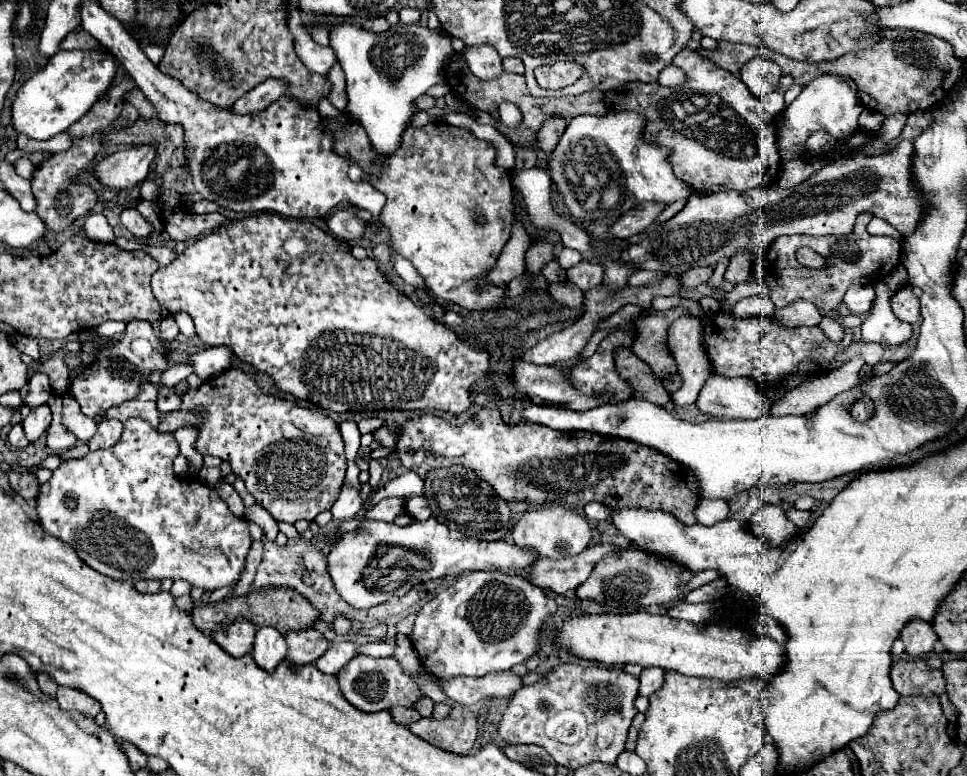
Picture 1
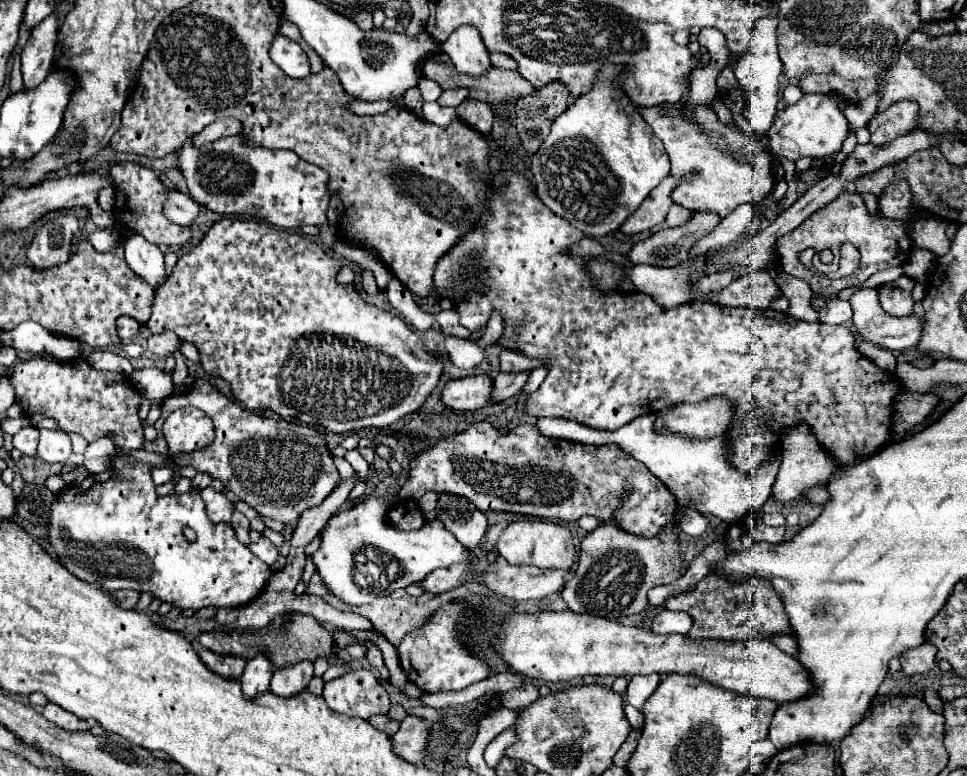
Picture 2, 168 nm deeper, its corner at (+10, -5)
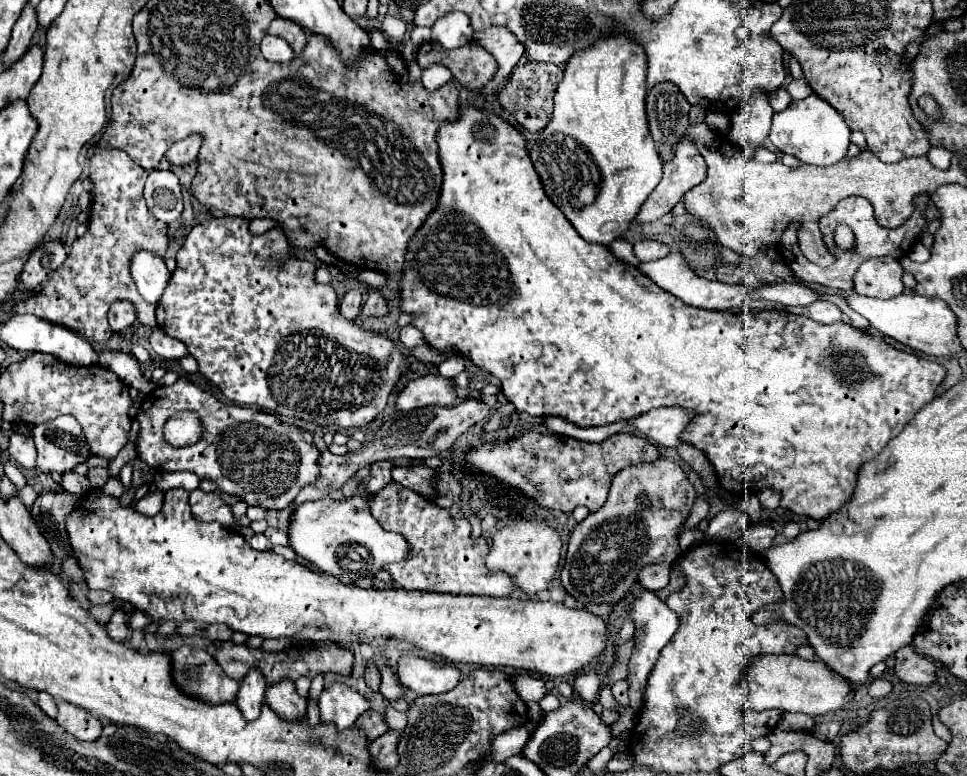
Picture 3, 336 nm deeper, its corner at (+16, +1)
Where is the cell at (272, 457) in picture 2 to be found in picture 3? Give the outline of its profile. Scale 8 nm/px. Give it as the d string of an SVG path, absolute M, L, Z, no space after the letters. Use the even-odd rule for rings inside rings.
M180 377L170 387L156 387L148 393L142 407L134 415L140 423L140 435L136 441L138 457L156 471L192 471L200 479L210 479L220 491L234 495L248 505L262 509L284 509L290 505L302 487L312 483L318 475L320 451L314 445L312 433L282 423L272 413L264 413L252 407L240 407L214 399L214 395L202 391L186 377ZM194 411L204 425L204 435L196 445L172 447L164 439L166 413Z

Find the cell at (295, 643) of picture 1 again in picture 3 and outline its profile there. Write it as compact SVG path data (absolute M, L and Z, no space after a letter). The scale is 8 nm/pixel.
M280 681L266 689L266 705L284 721L302 721L306 717L306 699L296 693L292 681Z

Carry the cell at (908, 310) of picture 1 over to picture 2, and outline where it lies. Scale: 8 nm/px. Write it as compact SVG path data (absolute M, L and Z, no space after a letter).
M900 277L892 283L884 283L878 287L880 293L880 305L886 313L892 317L908 317L912 313L912 297L910 291L914 287L914 281L910 277Z

